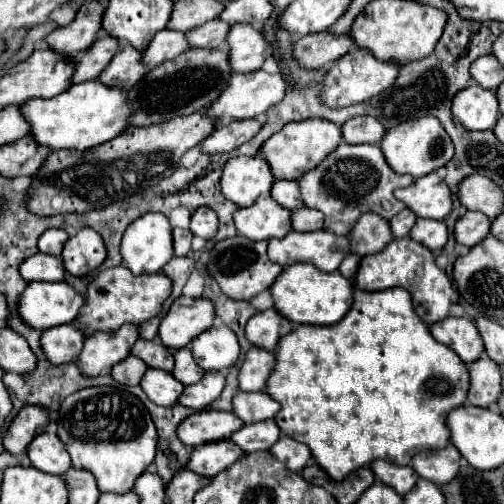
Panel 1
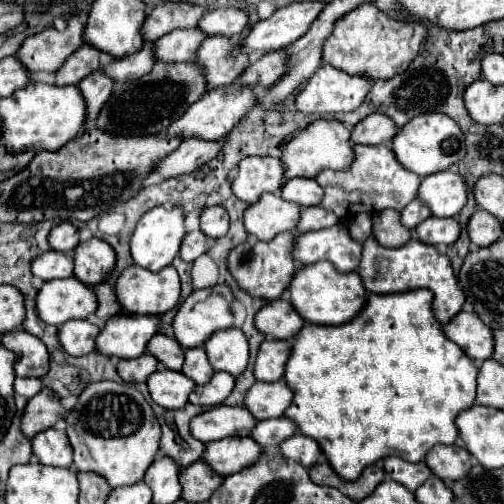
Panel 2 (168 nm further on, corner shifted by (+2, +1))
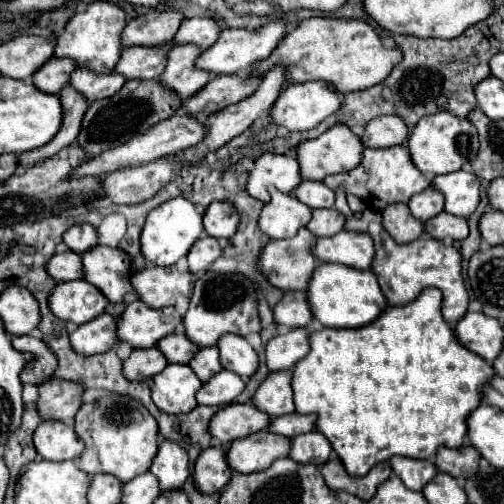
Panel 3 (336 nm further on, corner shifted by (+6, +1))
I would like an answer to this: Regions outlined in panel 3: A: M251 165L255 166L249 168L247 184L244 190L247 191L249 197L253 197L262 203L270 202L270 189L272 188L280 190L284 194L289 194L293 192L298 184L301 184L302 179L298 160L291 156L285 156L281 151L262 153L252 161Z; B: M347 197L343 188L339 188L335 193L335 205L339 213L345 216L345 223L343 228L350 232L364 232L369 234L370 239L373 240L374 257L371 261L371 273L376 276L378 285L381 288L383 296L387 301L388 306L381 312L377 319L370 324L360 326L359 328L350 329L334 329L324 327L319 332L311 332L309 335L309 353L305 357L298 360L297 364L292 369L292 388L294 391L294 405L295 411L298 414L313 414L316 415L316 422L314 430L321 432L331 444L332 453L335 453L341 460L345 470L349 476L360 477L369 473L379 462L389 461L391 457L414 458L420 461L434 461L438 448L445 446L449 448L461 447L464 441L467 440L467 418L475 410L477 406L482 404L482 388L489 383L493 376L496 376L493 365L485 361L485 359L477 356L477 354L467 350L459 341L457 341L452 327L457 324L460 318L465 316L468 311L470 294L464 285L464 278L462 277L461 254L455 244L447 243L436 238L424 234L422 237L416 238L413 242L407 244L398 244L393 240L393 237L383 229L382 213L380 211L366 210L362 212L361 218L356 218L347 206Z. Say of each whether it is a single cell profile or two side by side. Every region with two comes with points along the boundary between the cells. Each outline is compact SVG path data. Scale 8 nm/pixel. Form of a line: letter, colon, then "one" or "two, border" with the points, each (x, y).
A: one
B: two, border (388, 305), (407, 303), (425, 287), (436, 287), (441, 293), (441, 317), (451, 327)

